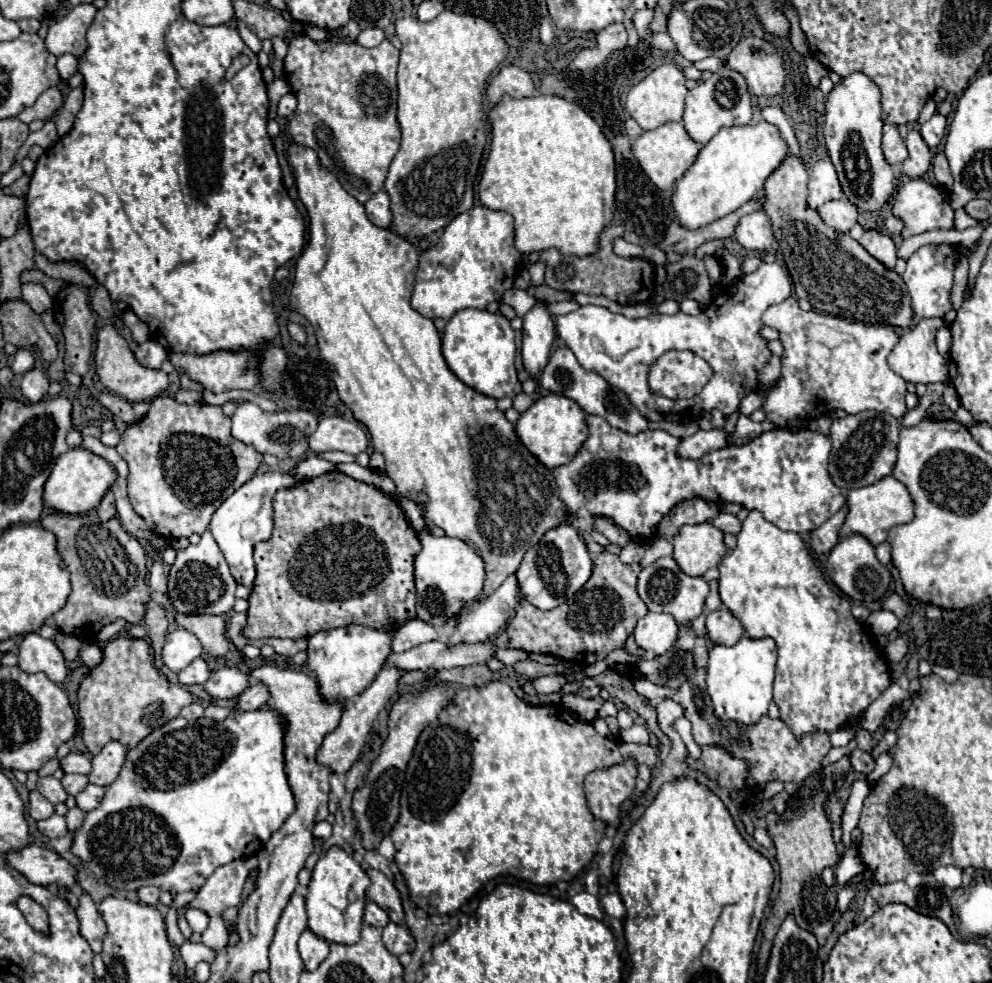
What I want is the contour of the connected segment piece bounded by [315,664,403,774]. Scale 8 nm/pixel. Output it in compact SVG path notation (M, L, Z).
M385 666L377 678L371 682L371 686L359 694L359 698L355 698L353 702L349 702L345 708L343 708L343 714L341 714L341 720L339 720L339 726L325 736L325 740L321 742L319 750L317 750L317 764L325 766L331 774L343 774L347 772L353 762L359 758L359 754L363 752L365 748L365 742L367 742L367 736L371 732L371 726L373 726L373 720L377 718L377 714L389 704L389 700L397 694L397 680L403 676L401 670L397 670L395 666Z

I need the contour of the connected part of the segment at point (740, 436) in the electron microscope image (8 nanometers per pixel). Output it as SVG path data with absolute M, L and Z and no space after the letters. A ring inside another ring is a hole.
M739 416L737 424L735 424L735 430L727 436L727 446L731 446L731 444L735 444L735 446L747 444L755 436L759 436L761 432L763 432L763 424L757 424L753 420L749 420L747 416Z

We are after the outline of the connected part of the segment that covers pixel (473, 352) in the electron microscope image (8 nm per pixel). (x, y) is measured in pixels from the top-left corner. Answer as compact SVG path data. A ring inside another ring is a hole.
M465 308L455 312L441 334L441 352L451 372L473 390L491 398L515 398L521 392L521 382L513 366L515 332L503 314Z

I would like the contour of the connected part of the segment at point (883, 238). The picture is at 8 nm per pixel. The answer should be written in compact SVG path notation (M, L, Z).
M867 230L859 244L879 262L883 262L887 268L895 268L895 260L897 260L897 246L893 242L893 238L887 232L881 230Z

